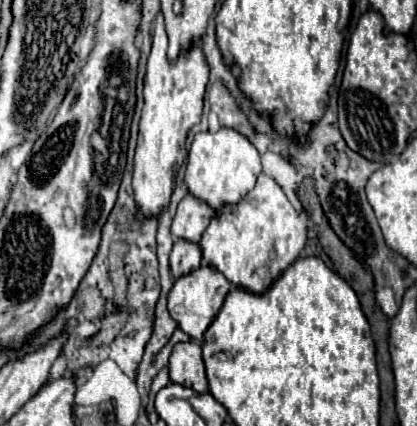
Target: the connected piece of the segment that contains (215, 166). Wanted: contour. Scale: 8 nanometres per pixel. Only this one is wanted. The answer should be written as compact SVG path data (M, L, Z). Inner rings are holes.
M220 128L216 134L200 132L194 136L188 152L184 184L188 192L194 194L194 198L202 198L202 202L206 202L212 210L220 210L226 204L242 202L242 198L254 188L260 172L260 154L246 140L246 136L230 128Z

